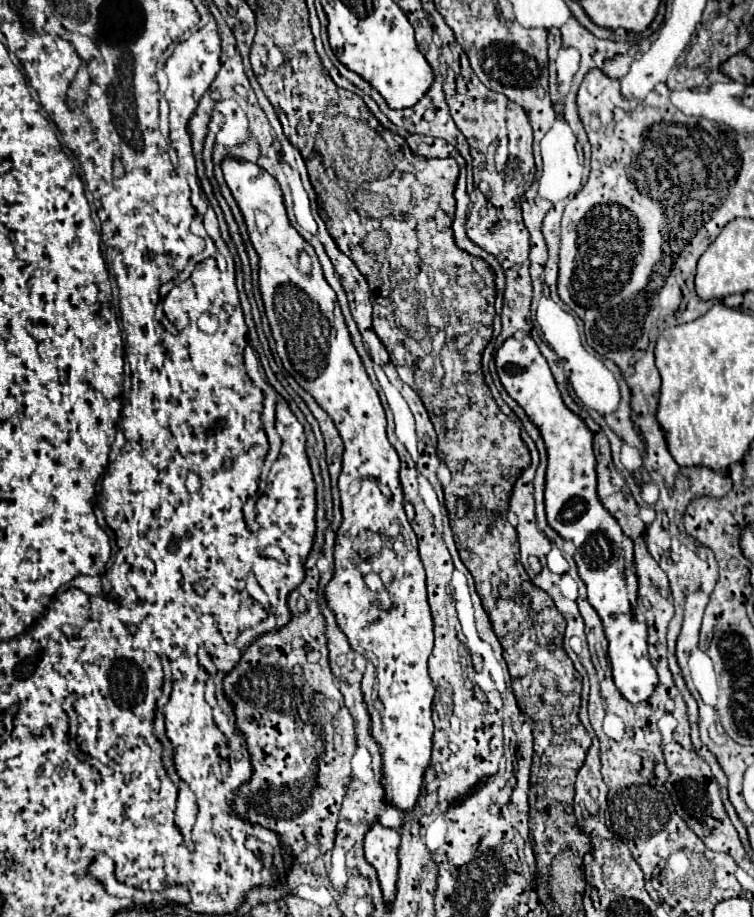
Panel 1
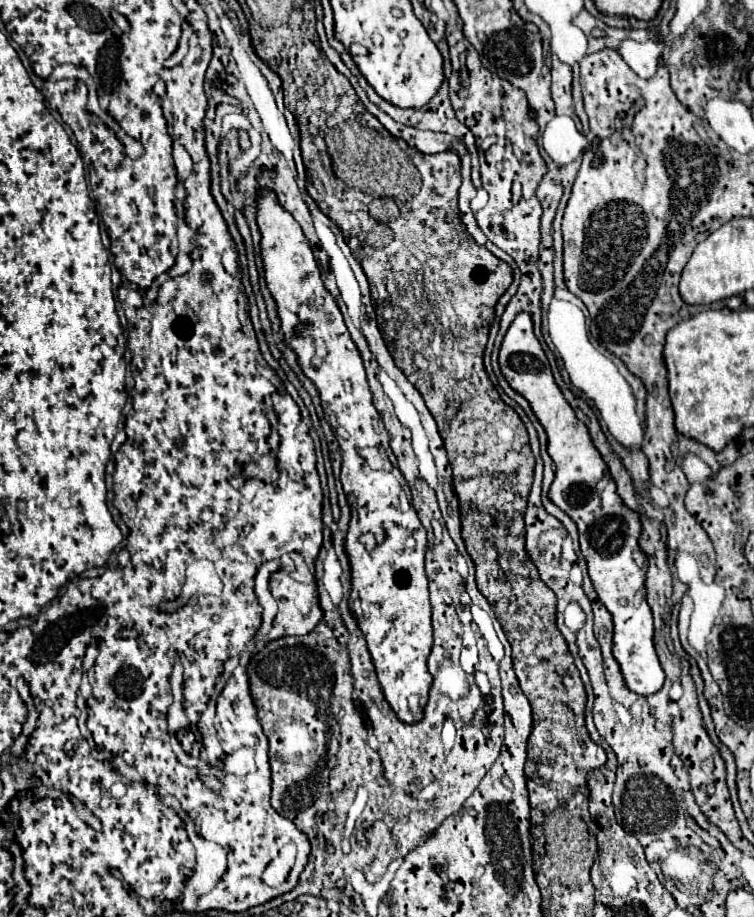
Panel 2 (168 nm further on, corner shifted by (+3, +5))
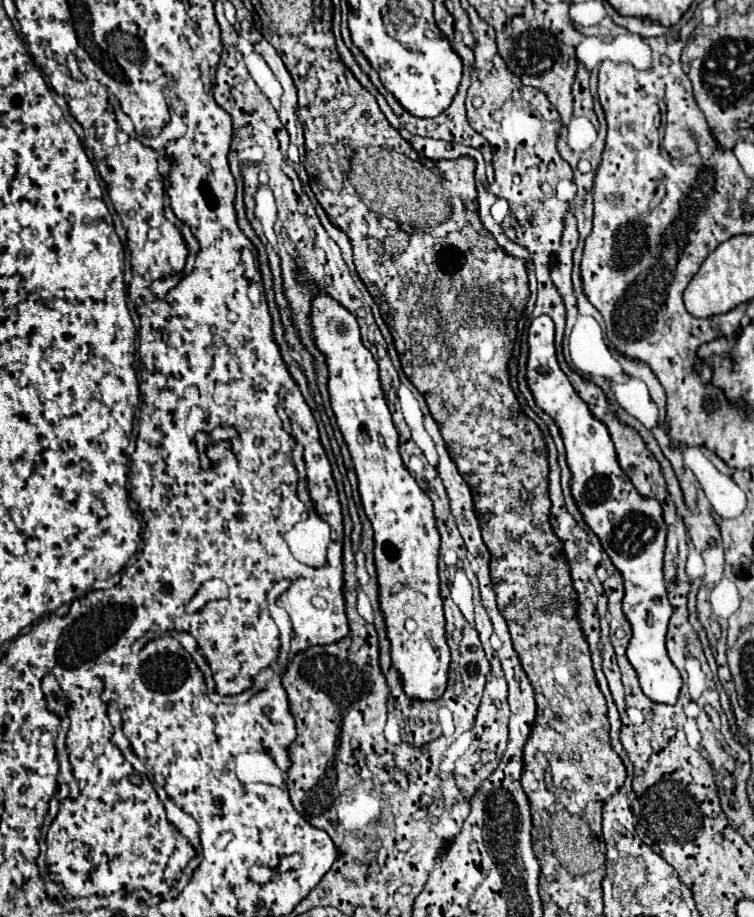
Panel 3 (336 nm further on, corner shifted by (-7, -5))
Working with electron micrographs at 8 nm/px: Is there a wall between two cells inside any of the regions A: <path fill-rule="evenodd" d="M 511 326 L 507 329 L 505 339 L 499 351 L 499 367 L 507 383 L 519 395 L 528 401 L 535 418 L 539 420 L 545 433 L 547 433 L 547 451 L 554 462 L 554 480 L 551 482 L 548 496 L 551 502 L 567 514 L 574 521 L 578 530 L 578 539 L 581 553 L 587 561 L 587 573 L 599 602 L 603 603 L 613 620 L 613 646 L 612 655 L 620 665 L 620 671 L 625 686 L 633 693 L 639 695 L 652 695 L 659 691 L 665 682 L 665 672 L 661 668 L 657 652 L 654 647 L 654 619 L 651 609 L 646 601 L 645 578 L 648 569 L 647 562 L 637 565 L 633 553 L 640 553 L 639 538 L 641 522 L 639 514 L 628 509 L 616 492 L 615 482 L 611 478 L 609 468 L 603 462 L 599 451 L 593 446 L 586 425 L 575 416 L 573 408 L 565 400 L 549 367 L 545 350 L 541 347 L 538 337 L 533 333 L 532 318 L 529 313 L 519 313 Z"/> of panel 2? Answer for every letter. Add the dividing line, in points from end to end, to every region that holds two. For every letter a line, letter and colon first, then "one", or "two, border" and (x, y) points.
A: one

